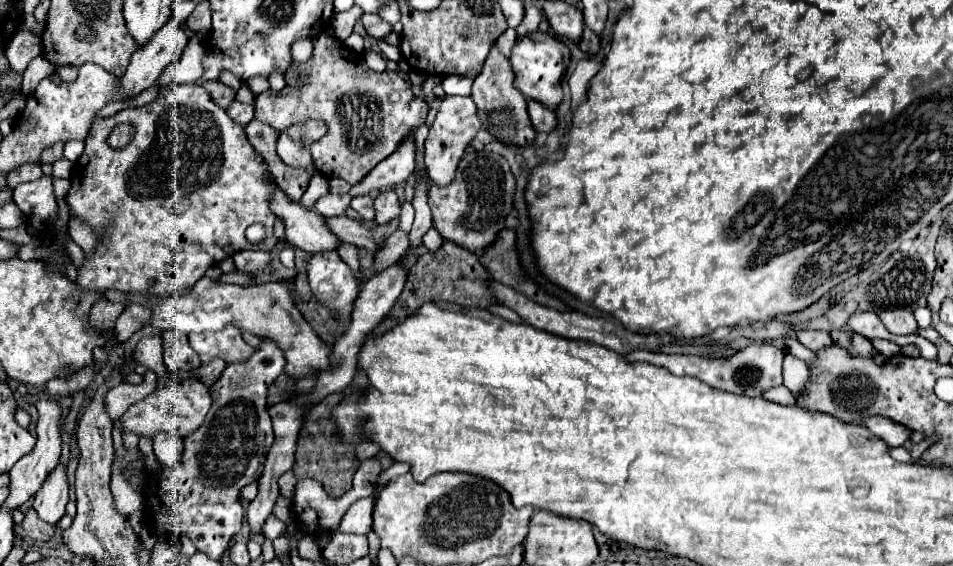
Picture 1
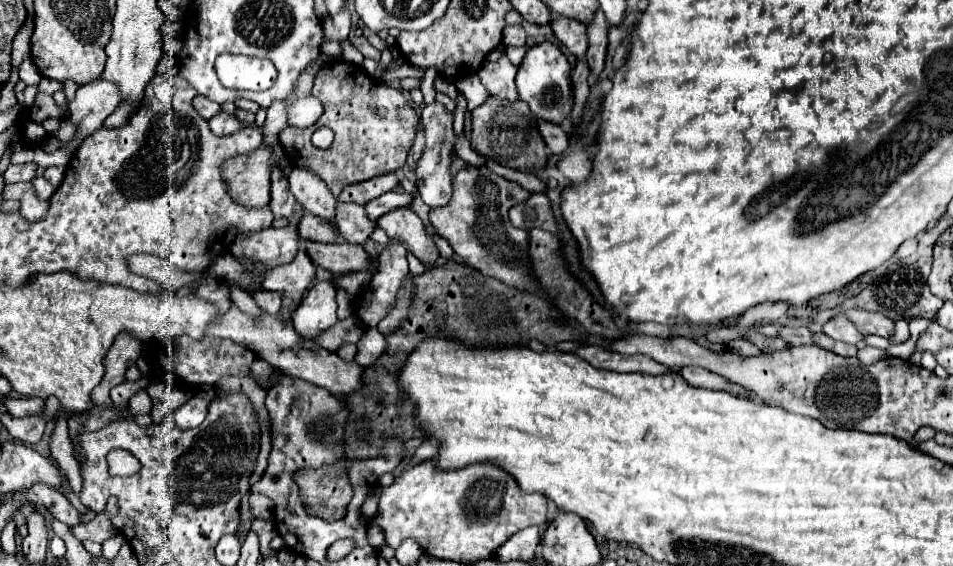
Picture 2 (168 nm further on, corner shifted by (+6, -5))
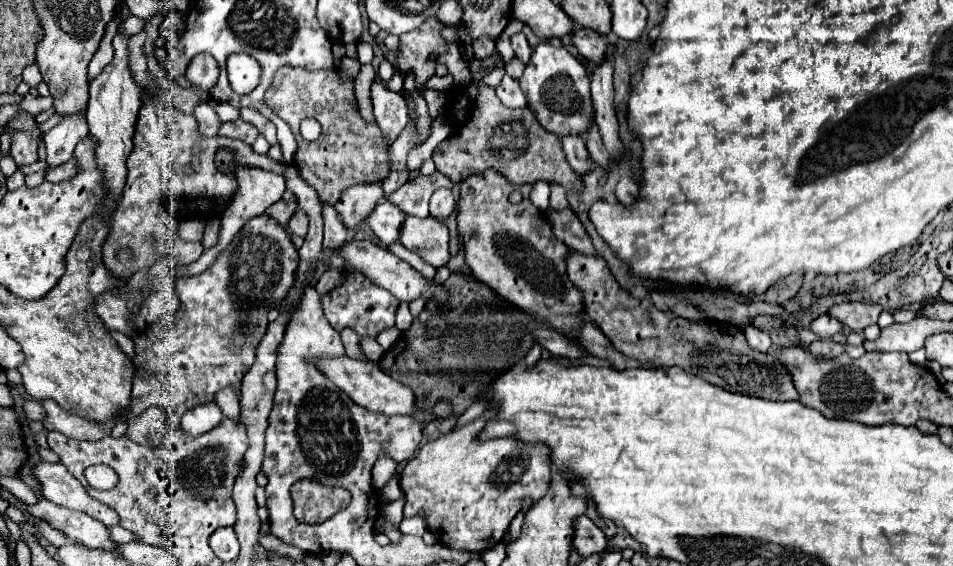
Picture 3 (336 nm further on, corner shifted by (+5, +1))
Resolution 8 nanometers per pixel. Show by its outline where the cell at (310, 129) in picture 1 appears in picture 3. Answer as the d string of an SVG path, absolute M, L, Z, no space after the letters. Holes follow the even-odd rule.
M333 206L323 208L323 220L325 220L325 240L323 248L325 250L337 250L347 242L347 230L341 224L337 212Z

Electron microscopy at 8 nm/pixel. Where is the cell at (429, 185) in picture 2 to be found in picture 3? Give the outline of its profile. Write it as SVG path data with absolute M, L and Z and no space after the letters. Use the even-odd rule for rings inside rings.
M439 188L433 196L431 196L431 204L429 204L431 216L435 220L445 220L453 210L455 210L455 198L453 192L447 188Z

